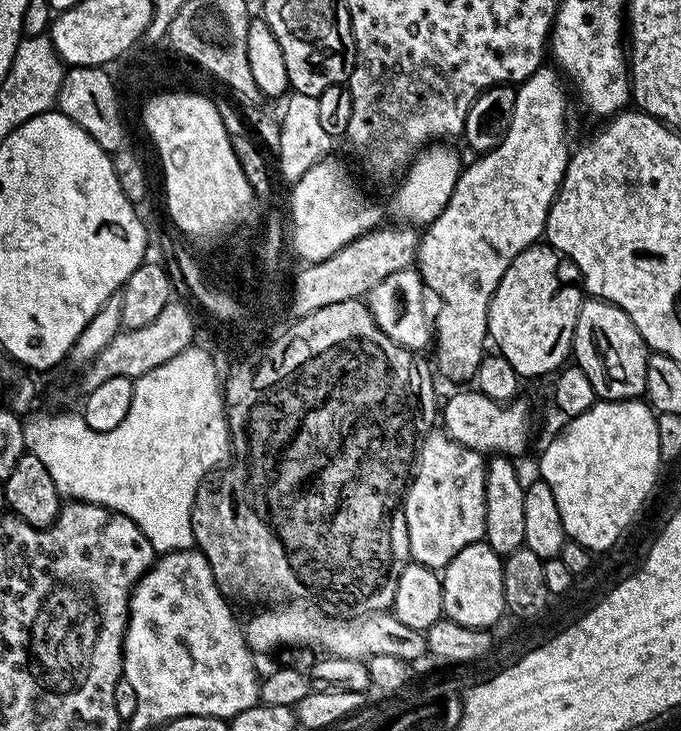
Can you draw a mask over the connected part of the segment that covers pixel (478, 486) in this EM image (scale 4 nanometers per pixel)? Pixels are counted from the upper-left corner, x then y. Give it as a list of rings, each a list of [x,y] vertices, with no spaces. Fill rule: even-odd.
[[[443,430],[426,436],[419,441],[414,471],[404,494],[406,530],[411,559],[427,568],[442,570],[458,550],[484,540],[488,466],[481,453],[454,442]]]

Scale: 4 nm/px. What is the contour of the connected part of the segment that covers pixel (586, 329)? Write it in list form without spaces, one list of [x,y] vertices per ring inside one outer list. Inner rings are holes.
[[[588,298],[581,303],[572,335],[571,355],[575,367],[590,378],[594,394],[602,400],[634,400],[646,393],[646,370],[650,349],[630,322],[626,310],[605,300]]]

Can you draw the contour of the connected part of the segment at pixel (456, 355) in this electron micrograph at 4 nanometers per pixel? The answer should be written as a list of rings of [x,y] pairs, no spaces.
[[[541,66],[516,88],[514,114],[502,142],[465,167],[450,202],[423,229],[416,245],[415,267],[421,280],[444,299],[440,328],[434,332],[436,364],[452,380],[471,381],[486,355],[488,303],[510,262],[544,236],[548,211],[564,171],[570,147],[564,129],[568,100],[555,67]]]

